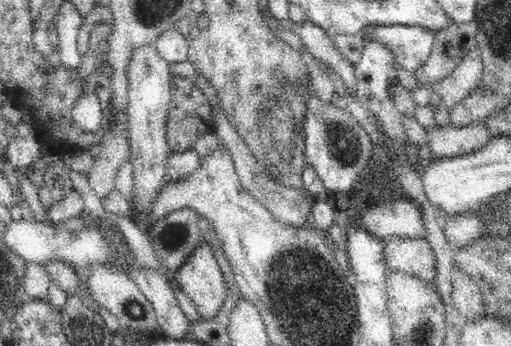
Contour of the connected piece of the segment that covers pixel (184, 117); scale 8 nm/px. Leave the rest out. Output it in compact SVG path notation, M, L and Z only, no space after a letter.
M174 75L172 106L167 126L171 154L186 152L203 134L215 132L214 110L206 96L188 78Z

